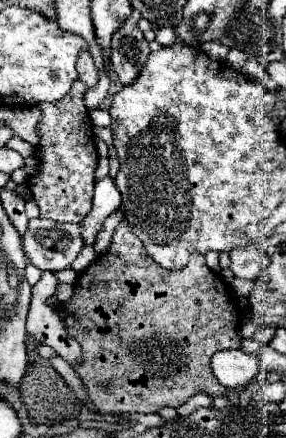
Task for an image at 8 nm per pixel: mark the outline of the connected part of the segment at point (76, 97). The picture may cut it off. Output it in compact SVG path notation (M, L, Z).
M76 81L64 99L60 99L58 103L40 105L40 169L34 177L30 177L30 191L40 207L40 217L48 217L58 223L78 223L92 209L92 193L96 183L94 171L98 165L98 153L94 147L94 133L88 109L82 101L84 91L86 85L82 81Z

